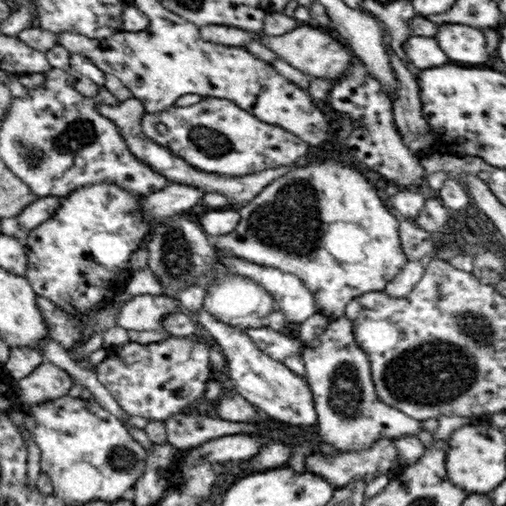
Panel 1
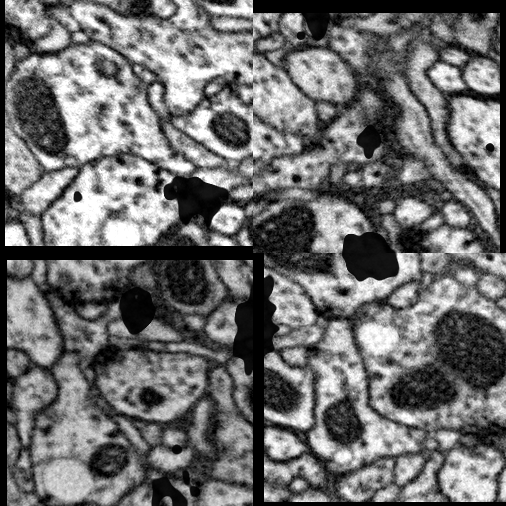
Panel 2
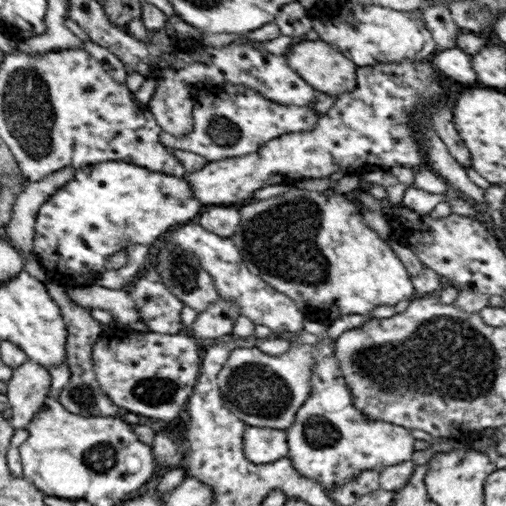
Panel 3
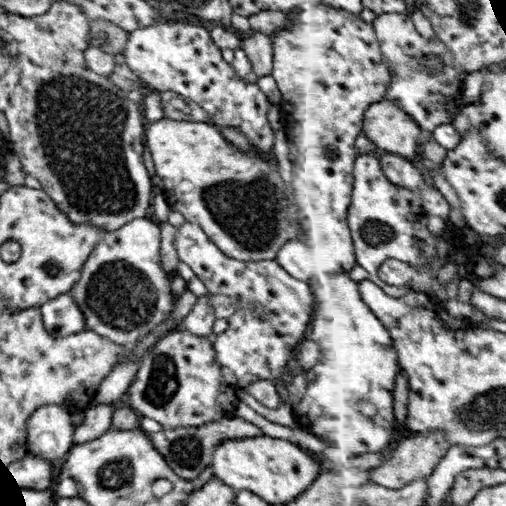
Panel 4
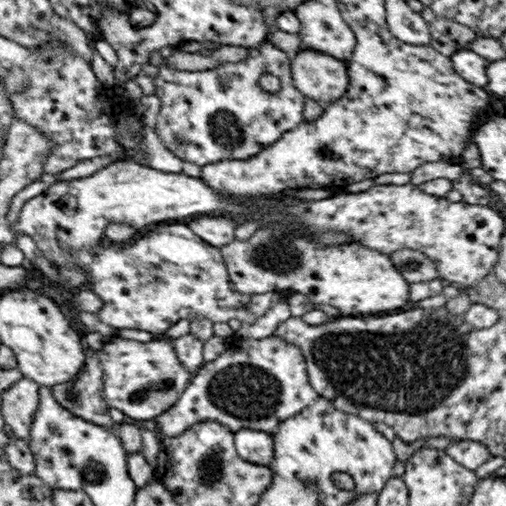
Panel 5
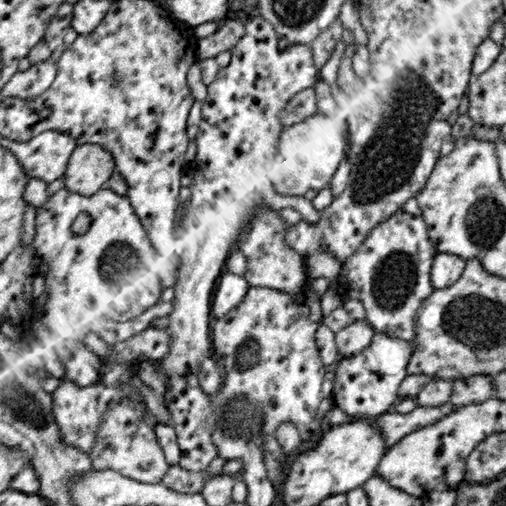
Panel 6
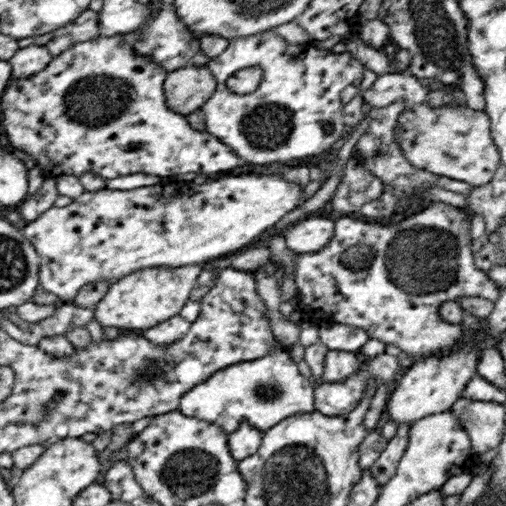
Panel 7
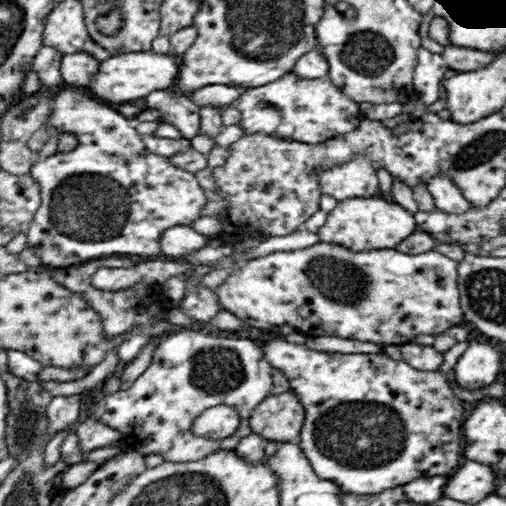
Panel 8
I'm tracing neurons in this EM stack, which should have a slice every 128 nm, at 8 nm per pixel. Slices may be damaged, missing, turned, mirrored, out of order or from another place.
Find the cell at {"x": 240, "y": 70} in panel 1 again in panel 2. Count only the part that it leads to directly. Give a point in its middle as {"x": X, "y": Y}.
{"x": 186, "y": 54}

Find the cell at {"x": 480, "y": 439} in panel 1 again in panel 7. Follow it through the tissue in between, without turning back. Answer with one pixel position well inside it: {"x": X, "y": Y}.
{"x": 45, "y": 493}

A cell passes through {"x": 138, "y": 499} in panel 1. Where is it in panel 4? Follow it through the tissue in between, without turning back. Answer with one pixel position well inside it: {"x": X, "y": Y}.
{"x": 31, "y": 472}

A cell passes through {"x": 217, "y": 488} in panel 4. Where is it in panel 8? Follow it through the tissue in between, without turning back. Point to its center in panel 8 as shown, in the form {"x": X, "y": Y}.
{"x": 65, "y": 32}

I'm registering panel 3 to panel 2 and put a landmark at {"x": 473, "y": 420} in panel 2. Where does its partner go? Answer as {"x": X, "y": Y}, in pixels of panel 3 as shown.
{"x": 463, "y": 424}

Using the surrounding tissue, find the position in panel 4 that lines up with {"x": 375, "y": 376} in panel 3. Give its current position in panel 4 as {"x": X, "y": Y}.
{"x": 93, "y": 185}

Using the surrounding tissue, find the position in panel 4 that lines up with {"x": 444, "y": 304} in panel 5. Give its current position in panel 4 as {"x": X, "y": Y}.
{"x": 125, "y": 102}

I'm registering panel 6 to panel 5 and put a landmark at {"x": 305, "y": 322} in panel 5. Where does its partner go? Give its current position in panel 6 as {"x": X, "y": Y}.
{"x": 339, "y": 203}

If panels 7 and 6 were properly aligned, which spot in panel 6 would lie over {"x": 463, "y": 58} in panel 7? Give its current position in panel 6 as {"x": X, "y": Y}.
{"x": 36, "y": 431}

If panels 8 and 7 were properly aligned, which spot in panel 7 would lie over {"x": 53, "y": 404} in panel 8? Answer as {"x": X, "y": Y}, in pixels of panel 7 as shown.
{"x": 415, "y": 64}

